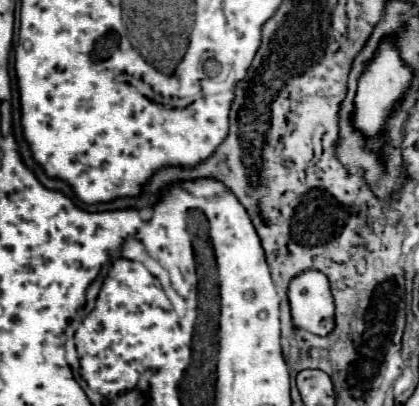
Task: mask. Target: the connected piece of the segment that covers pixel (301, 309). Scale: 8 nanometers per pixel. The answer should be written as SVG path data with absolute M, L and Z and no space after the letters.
M304 270L288 284L292 324L306 332L326 336L334 328L334 298L320 270Z

